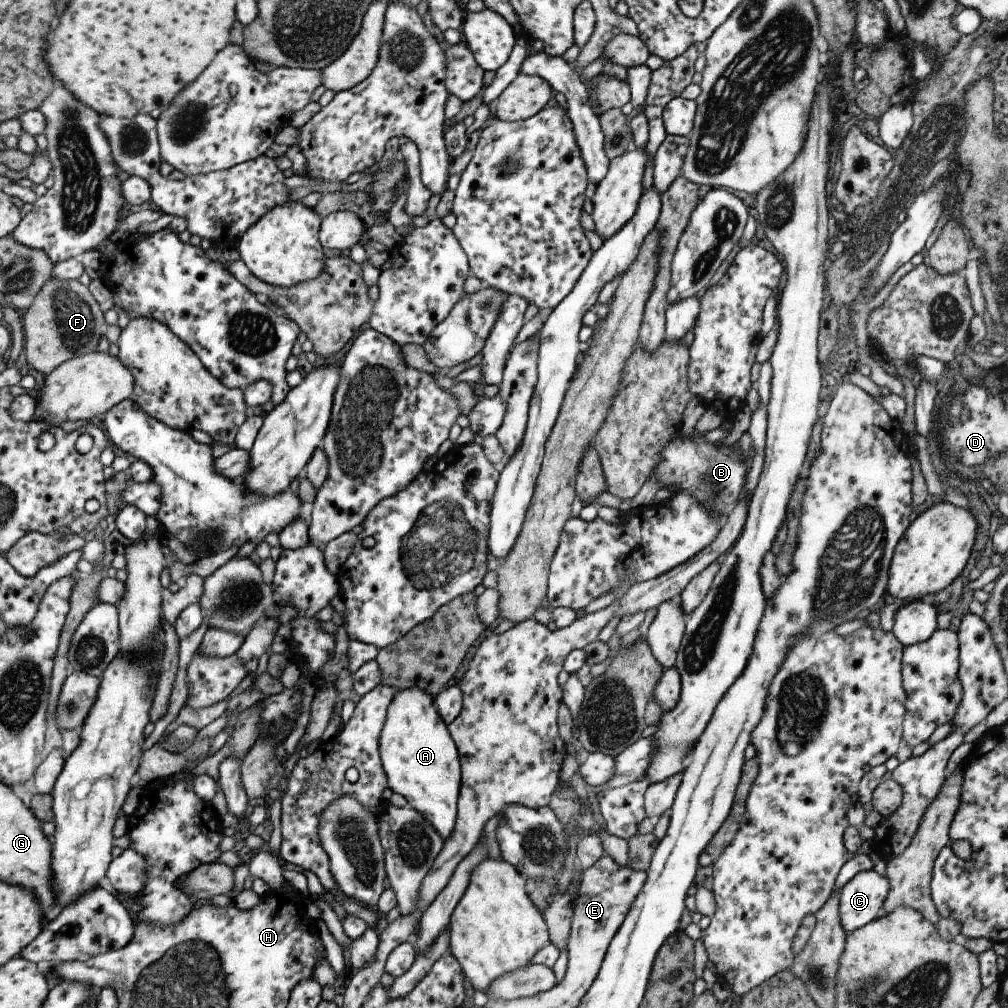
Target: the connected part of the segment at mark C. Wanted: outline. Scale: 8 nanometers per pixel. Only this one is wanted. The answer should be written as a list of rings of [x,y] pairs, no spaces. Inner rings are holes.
[[[872,868],[856,873],[839,889],[838,914],[846,933],[865,926],[879,916],[889,892],[889,882]]]

